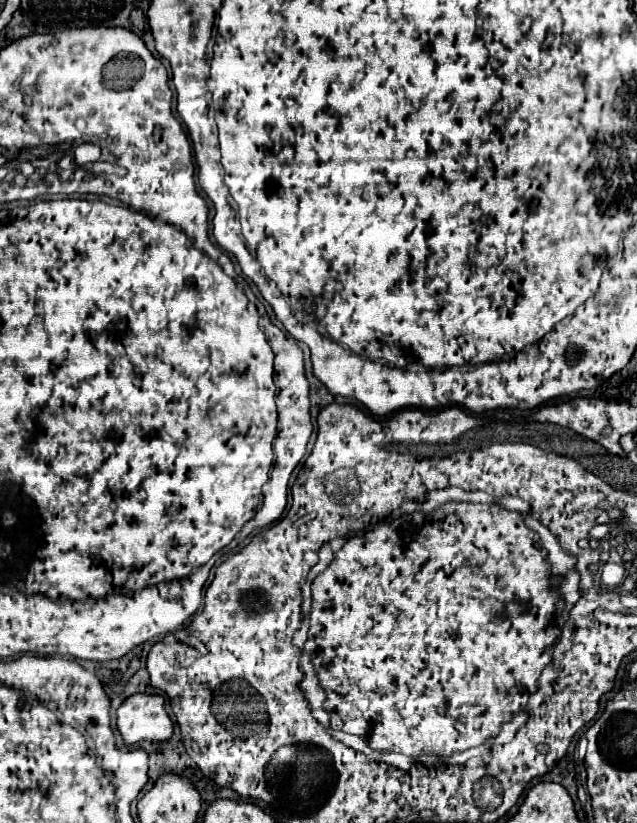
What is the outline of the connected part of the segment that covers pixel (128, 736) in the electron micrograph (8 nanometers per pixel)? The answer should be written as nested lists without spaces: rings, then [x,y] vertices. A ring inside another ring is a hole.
[[[135,693],[117,709],[117,727],[127,745],[143,739],[165,741],[173,733],[173,721],[159,693]]]

